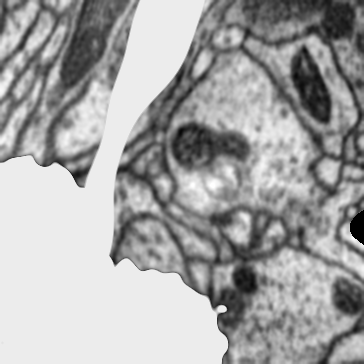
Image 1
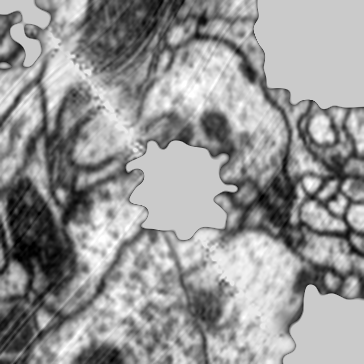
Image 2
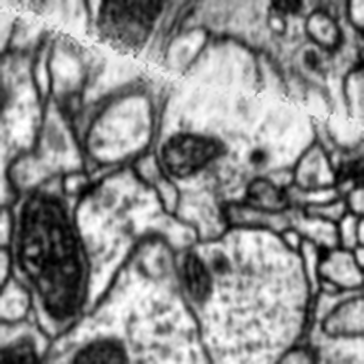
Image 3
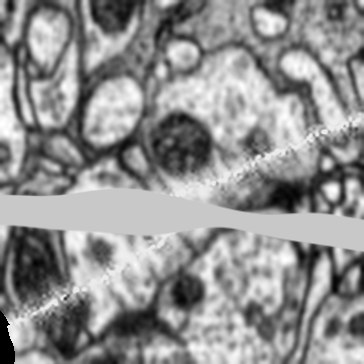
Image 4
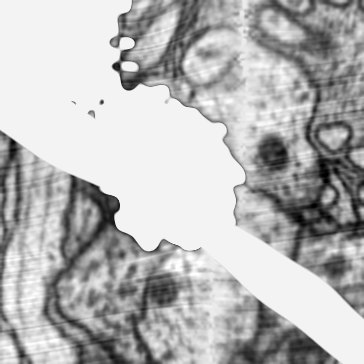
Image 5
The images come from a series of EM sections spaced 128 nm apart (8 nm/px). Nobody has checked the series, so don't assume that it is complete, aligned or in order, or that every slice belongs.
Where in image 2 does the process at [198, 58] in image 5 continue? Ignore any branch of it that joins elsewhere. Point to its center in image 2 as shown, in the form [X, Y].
[177, 35]

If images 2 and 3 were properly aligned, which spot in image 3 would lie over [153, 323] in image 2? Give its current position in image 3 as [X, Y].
[149, 321]

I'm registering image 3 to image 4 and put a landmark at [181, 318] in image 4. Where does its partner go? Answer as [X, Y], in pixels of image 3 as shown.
[186, 296]

